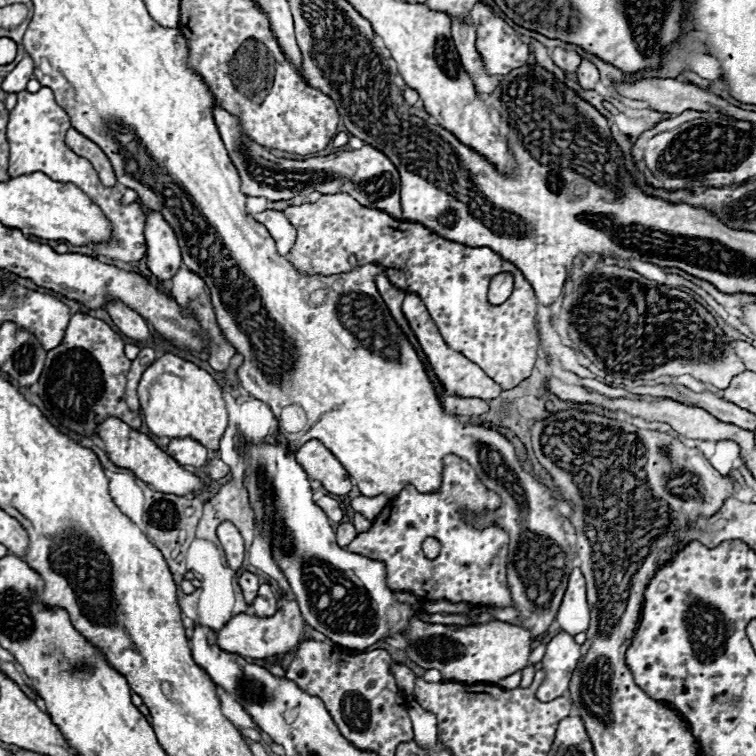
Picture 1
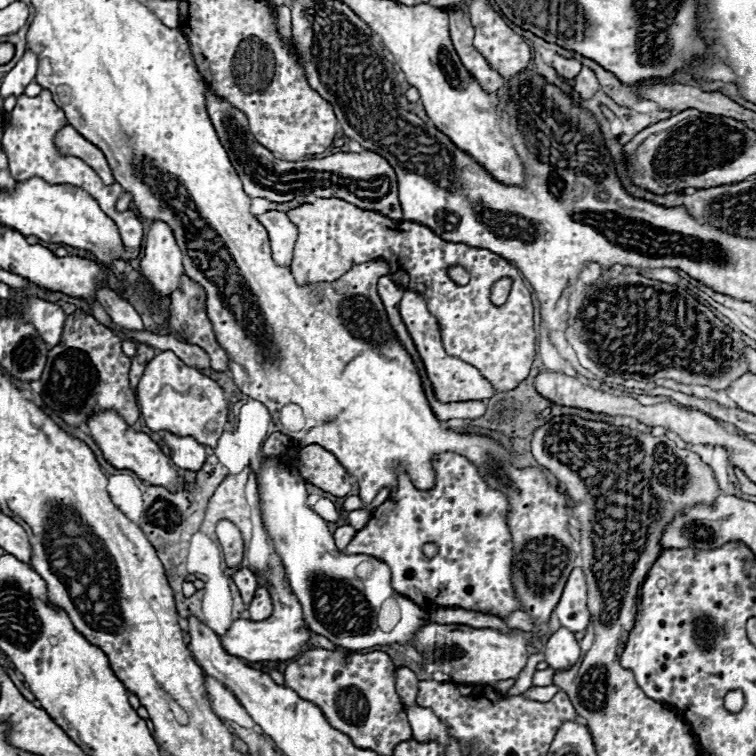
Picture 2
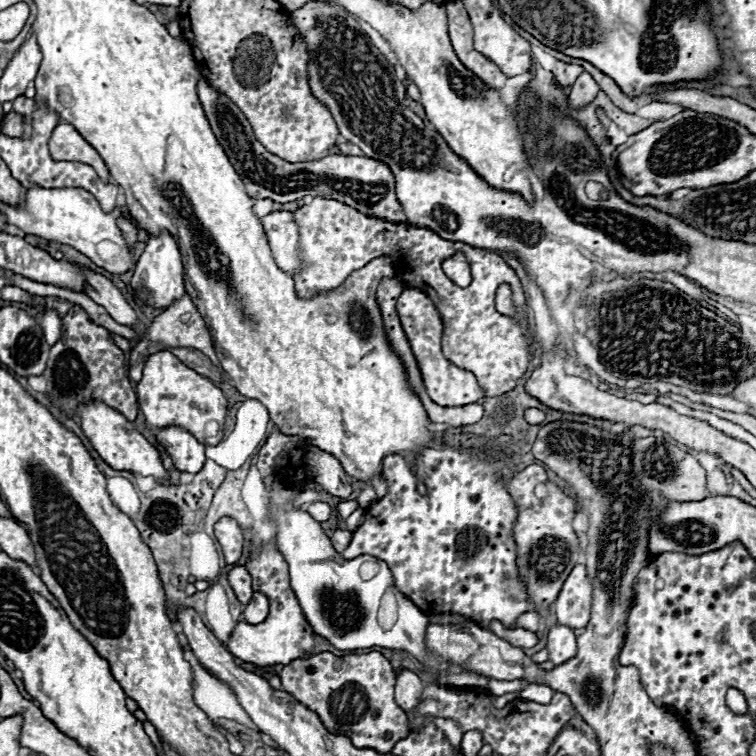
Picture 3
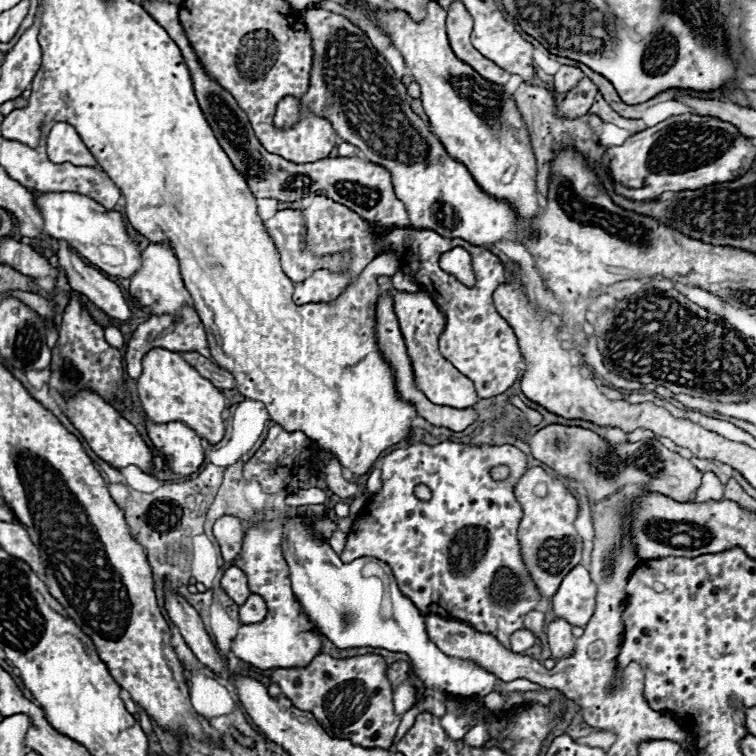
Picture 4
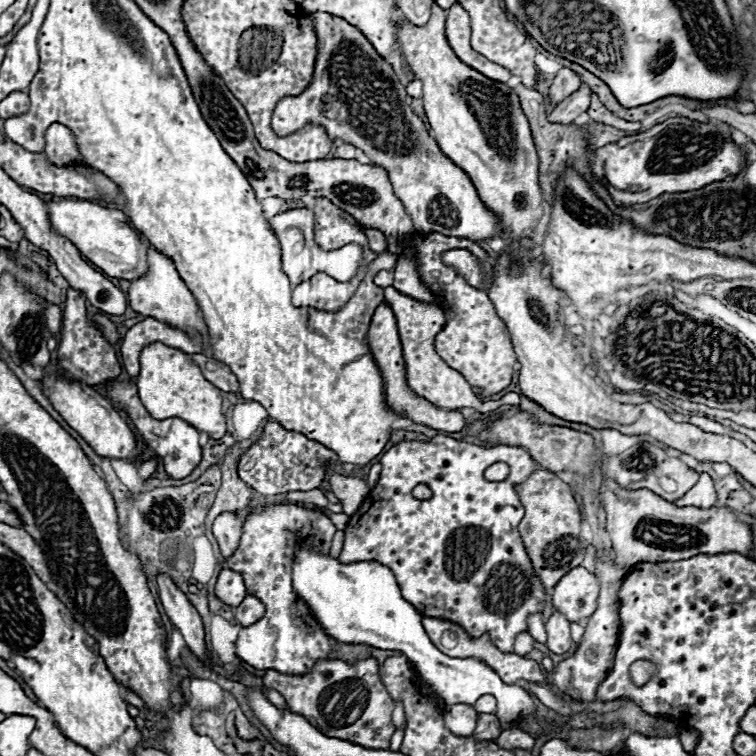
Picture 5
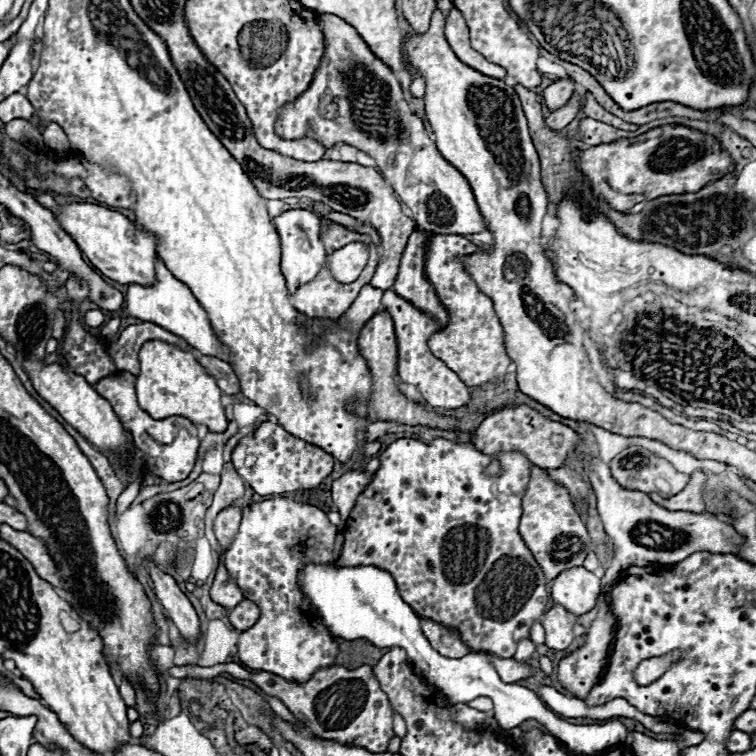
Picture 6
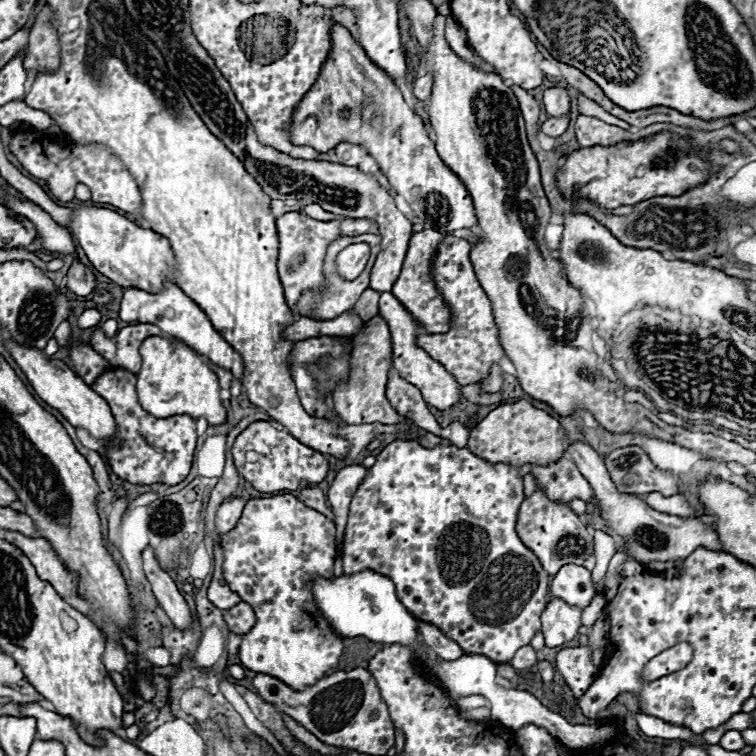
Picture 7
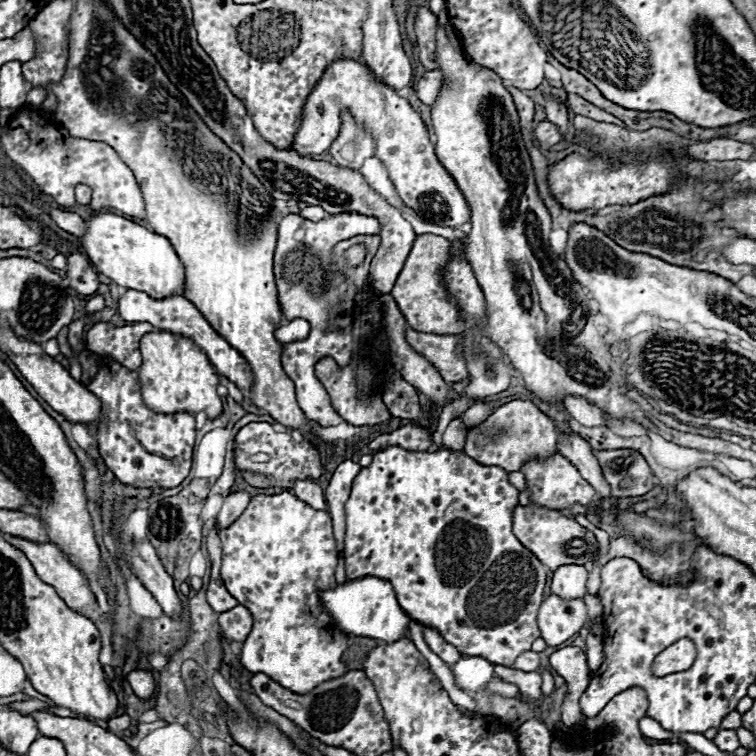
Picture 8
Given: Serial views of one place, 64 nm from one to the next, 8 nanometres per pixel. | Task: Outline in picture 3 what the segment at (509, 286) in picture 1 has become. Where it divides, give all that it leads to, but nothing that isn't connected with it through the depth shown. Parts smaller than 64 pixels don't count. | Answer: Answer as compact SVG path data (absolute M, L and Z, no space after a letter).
M500 284L496 290L496 308L502 314L514 314L514 306L512 306L512 292L508 288L508 284Z

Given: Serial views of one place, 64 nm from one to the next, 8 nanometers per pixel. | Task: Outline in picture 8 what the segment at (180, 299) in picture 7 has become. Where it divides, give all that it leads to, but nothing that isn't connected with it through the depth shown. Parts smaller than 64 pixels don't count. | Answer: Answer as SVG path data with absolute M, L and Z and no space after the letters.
M128 290L118 302L118 312L128 322L150 322L158 330L166 330L166 332L190 338L208 356L208 360L216 366L216 370L222 376L226 376L230 382L234 382L240 390L250 388L252 372L250 372L248 362L240 356L238 350L232 350L232 346L228 346L228 342L224 342L224 338L220 338L220 334L216 334L216 330L212 330L212 326L200 314L200 310L196 310L196 306L192 302L188 302L184 296L174 294L174 296L166 296L166 298L156 300L156 298L148 296L148 294L144 294L144 292Z

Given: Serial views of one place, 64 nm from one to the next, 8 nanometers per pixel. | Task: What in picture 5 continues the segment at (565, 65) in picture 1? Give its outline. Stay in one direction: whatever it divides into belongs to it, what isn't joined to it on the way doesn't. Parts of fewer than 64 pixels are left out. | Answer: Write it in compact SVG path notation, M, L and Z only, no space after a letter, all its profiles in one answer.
M562 68L562 70L556 74L556 78L554 78L554 82L552 82L550 90L548 90L550 102L552 102L552 104L562 102L566 96L570 96L572 92L576 92L576 90L580 88L580 84L582 84L582 80L580 80L580 76L578 76L574 70Z

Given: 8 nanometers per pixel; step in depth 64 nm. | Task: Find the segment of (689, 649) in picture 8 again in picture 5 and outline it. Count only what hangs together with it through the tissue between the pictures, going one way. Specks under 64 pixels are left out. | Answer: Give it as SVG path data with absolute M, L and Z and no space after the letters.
M638 660L631 665L631 674L632 682L636 686L642 686L648 682L654 672L656 672L656 667L654 664L648 660Z

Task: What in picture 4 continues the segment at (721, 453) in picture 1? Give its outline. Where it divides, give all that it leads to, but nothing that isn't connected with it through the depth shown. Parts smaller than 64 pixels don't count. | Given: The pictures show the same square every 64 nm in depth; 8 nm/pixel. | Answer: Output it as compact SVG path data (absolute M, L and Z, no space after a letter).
M706 472L702 478L702 486L696 492L696 498L690 502L708 502L708 498L722 498L724 496L724 484L714 472Z

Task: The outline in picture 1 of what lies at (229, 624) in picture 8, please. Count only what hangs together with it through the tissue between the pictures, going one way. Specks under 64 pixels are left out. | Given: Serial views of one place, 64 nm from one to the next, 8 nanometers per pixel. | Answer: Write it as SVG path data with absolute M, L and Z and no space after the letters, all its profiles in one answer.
M262 584L256 600L252 602L254 614L256 616L272 616L276 612L276 604L278 604L278 594L274 592L274 588L270 584Z

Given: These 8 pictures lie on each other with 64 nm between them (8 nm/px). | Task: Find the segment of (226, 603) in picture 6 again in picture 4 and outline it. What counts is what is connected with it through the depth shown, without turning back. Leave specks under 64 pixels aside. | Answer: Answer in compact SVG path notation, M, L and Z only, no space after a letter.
M234 566L224 572L222 586L224 586L224 590L228 592L228 596L230 596L236 604L244 604L244 602L248 600L248 596L250 596L250 588L248 588L248 578L246 578L246 574L242 574L242 572L238 574L238 572L234 570Z

